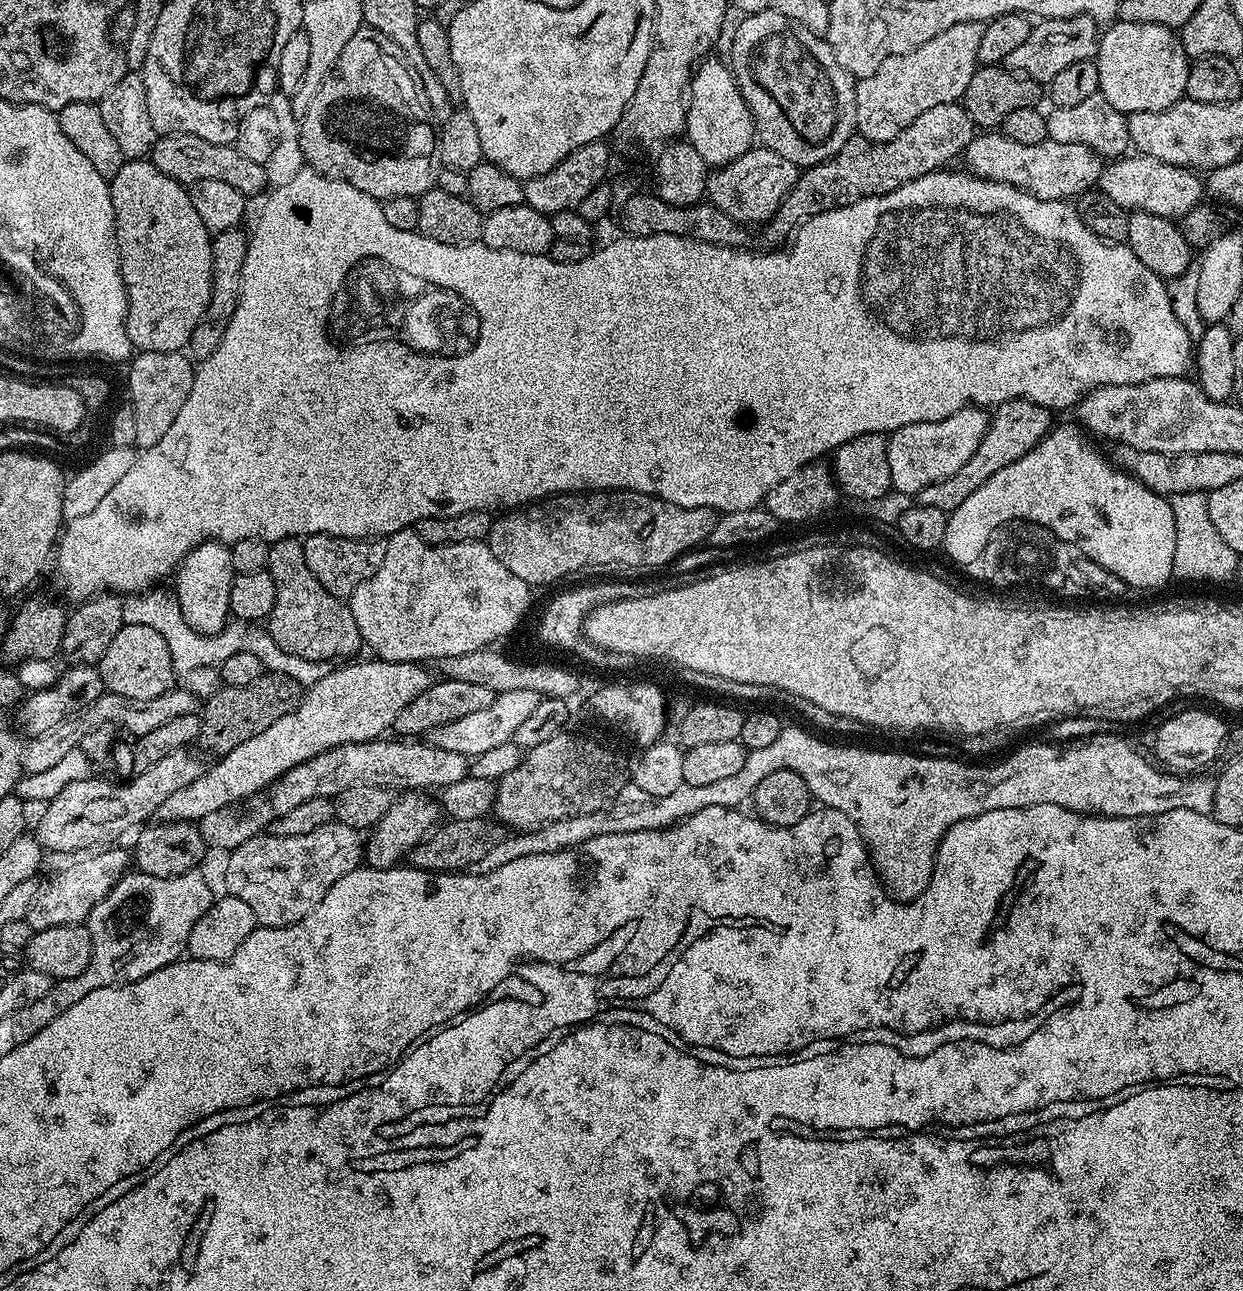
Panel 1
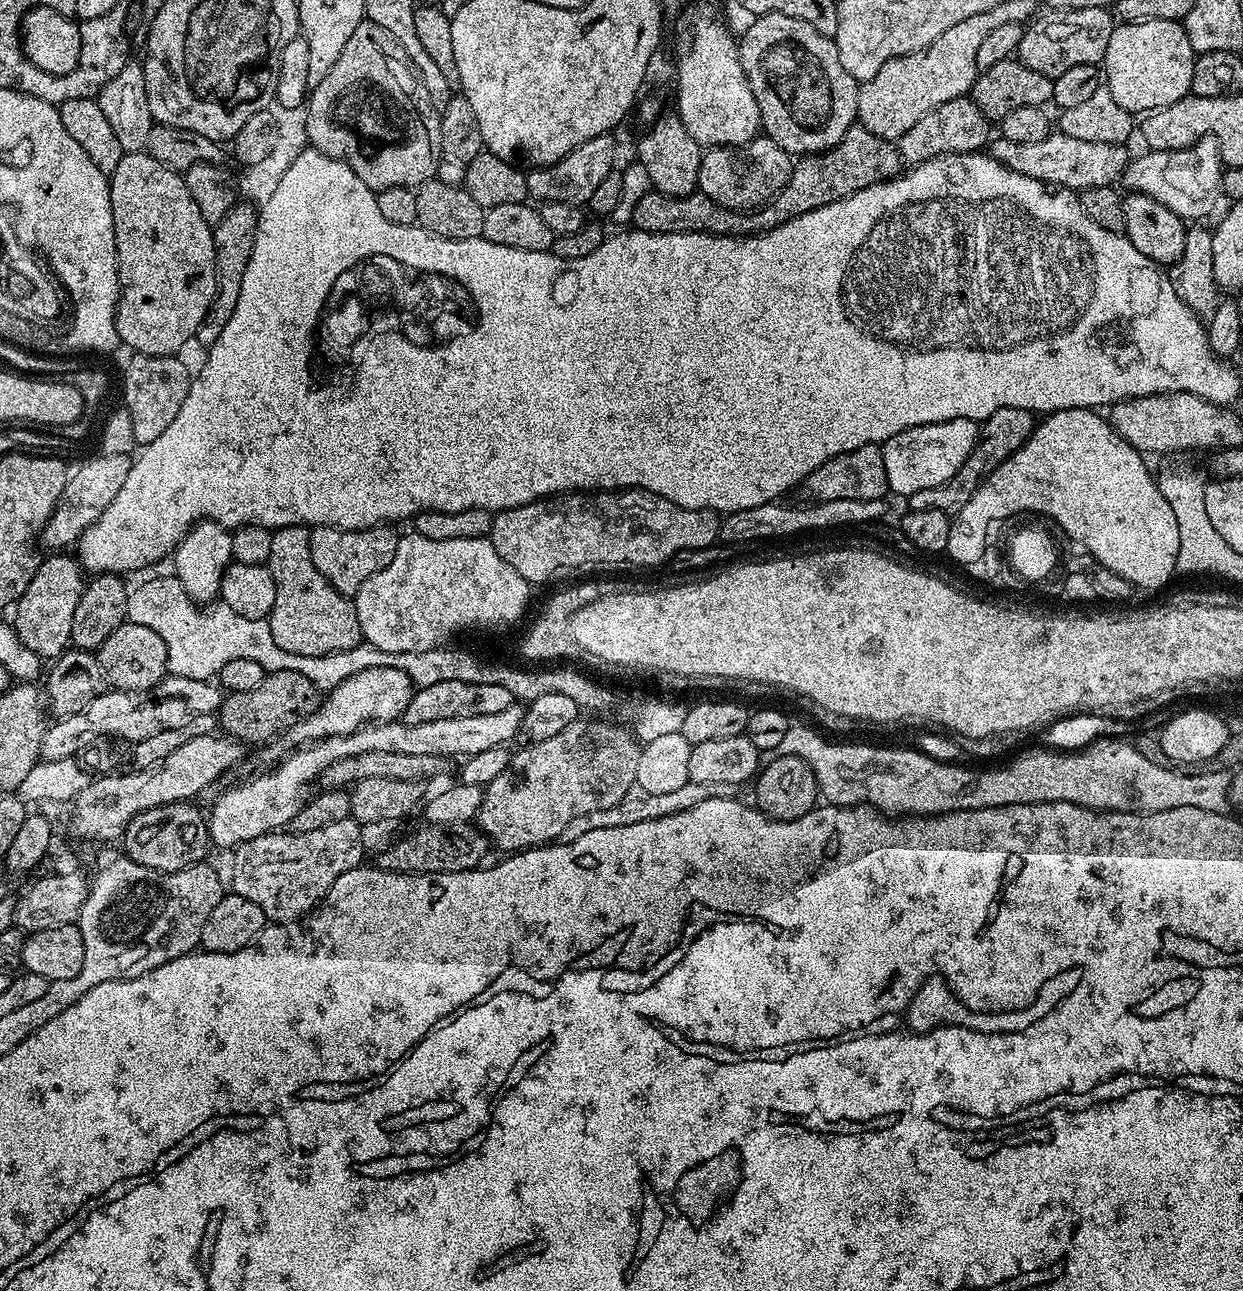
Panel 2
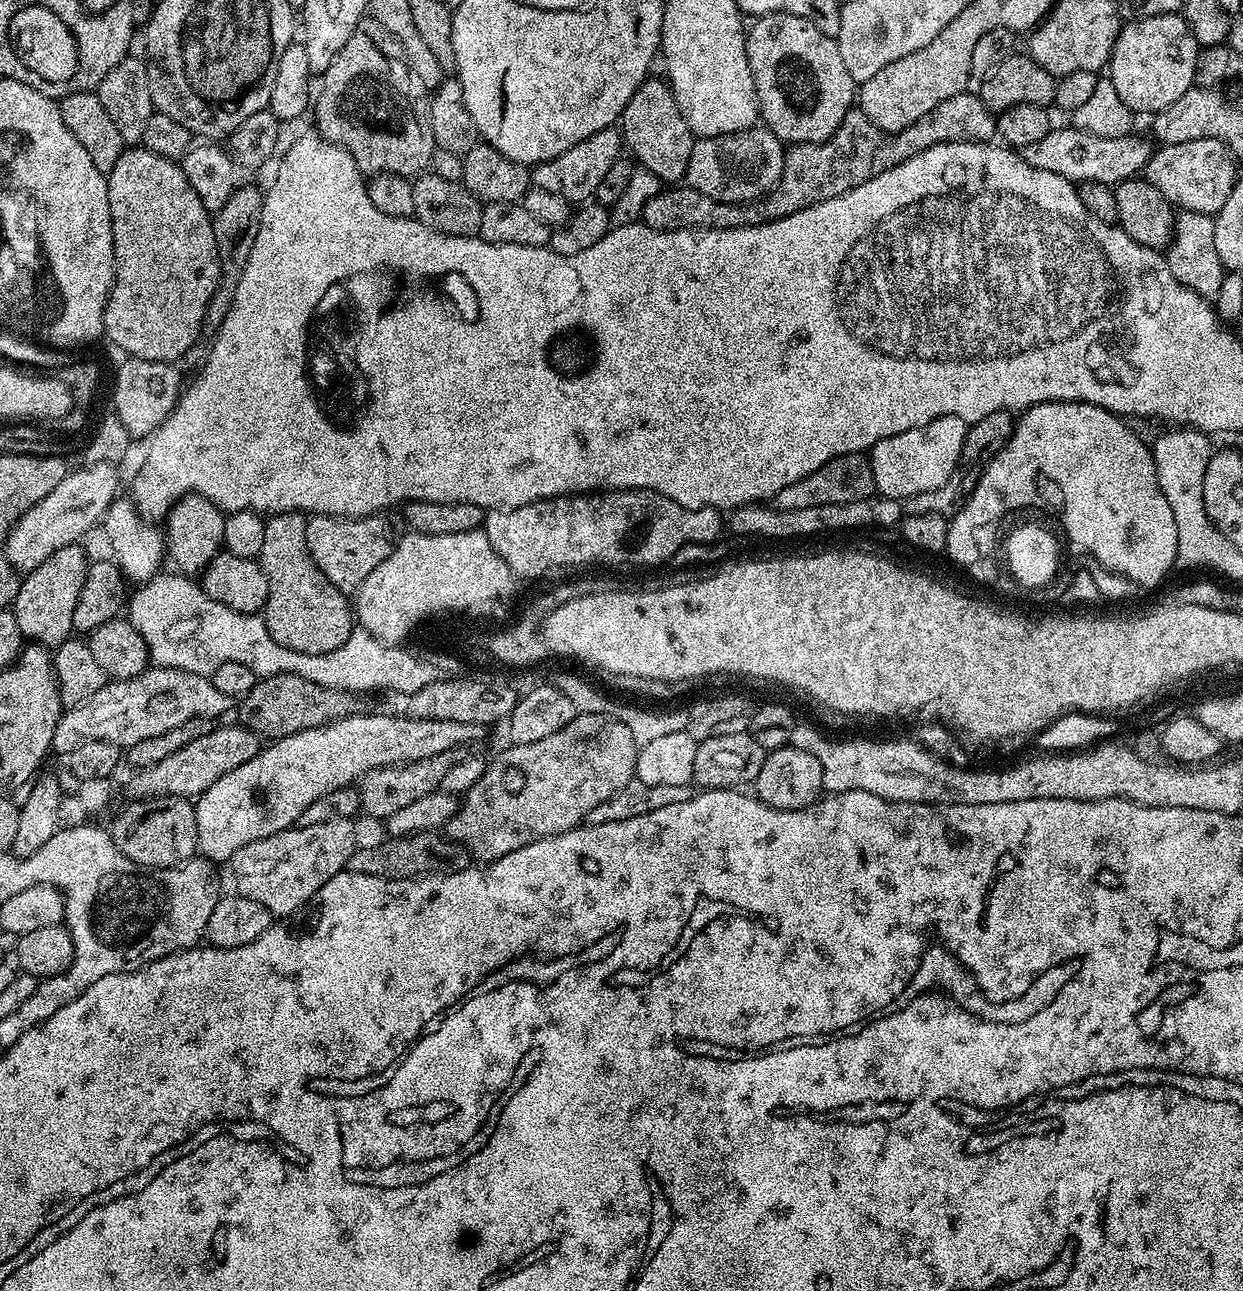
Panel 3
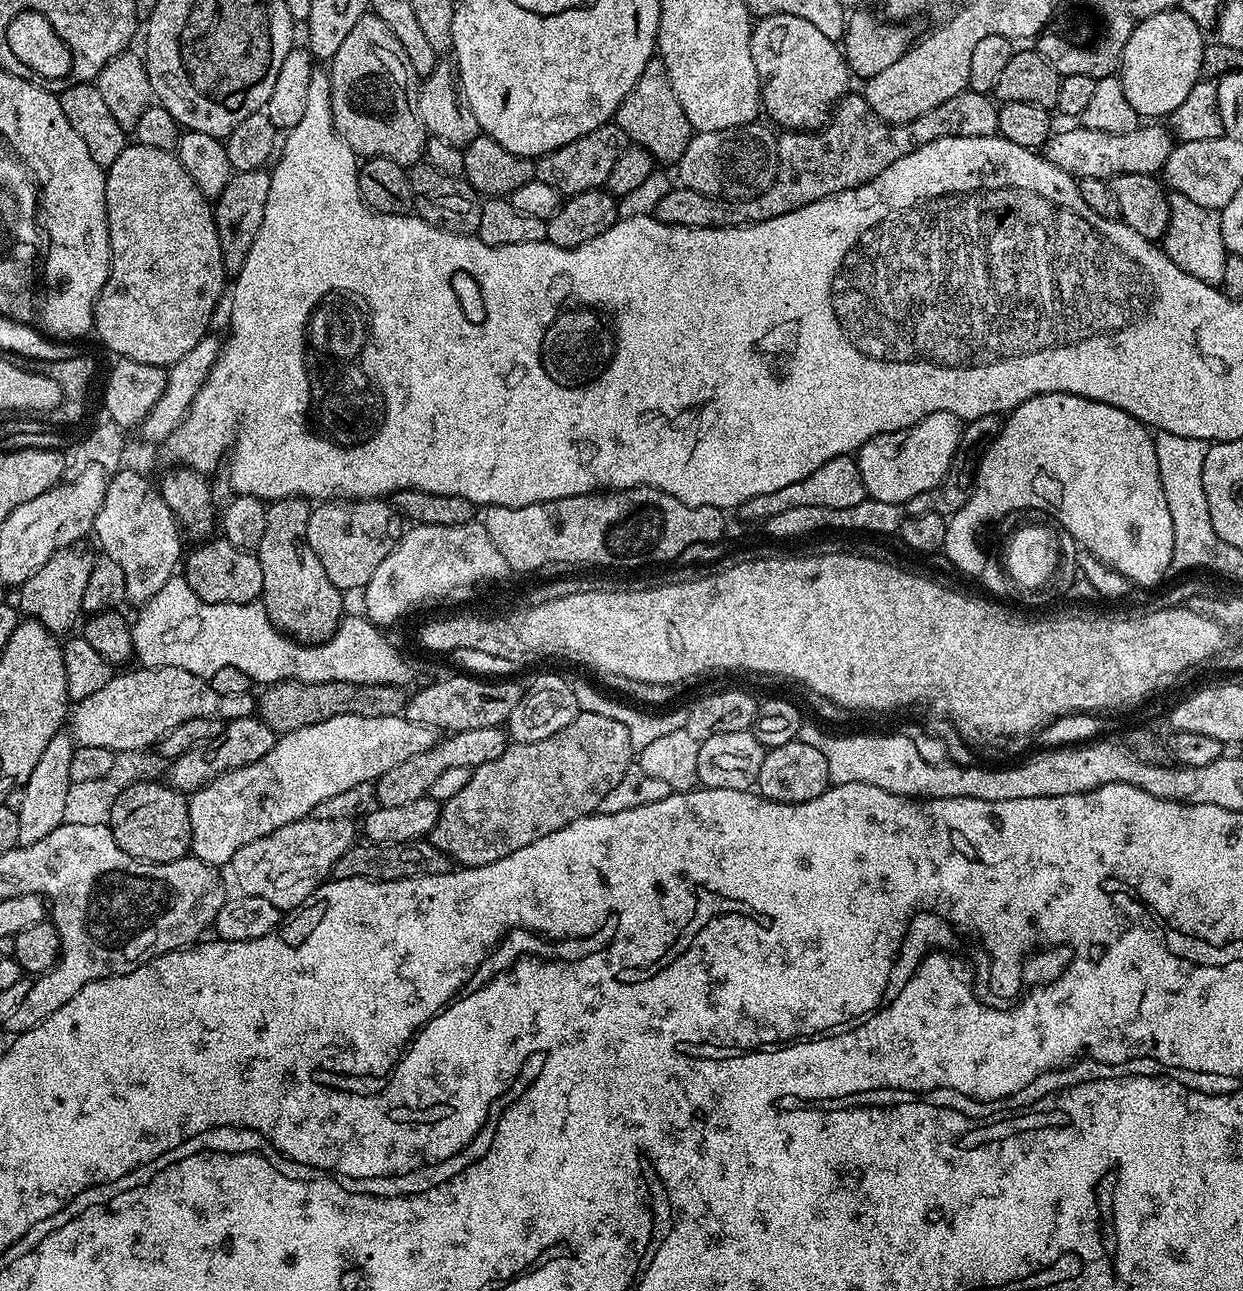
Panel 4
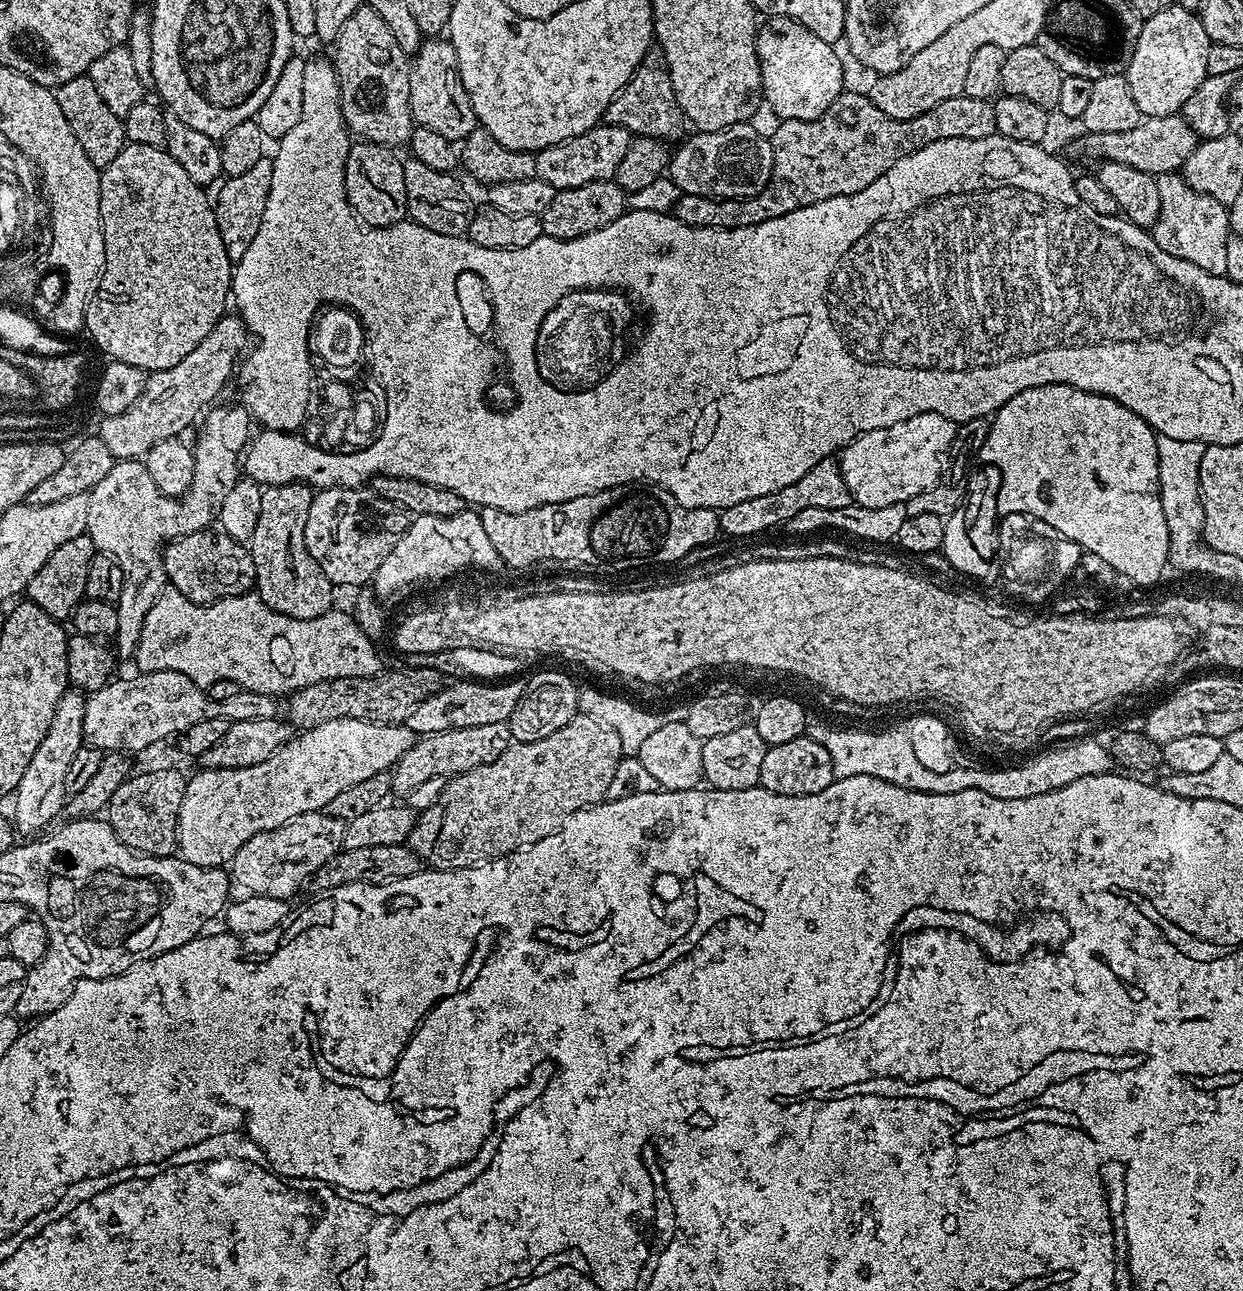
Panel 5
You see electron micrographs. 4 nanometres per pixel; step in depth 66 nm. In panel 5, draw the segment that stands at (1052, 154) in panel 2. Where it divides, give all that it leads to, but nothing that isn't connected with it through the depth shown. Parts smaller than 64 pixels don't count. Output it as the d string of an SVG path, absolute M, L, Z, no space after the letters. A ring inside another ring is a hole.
M1183 115L1150 116L1141 119L1134 130L1122 130L1119 134L1098 134L1090 132L1081 135L1081 140L1072 144L1076 156L1085 156L1095 162L1118 162L1124 166L1134 166L1151 176L1161 176L1167 172L1180 172L1186 158L1195 150L1198 137L1196 131L1184 120Z

